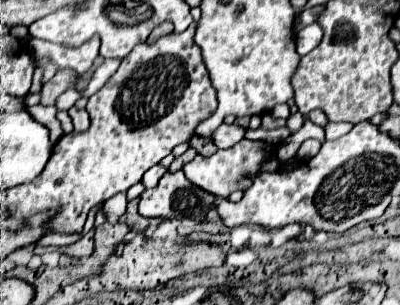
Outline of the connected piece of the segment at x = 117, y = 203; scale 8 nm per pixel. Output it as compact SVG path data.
M115 194L113 198L109 198L107 200L107 210L105 210L107 220L119 220L125 214L125 206L127 206L125 194Z

